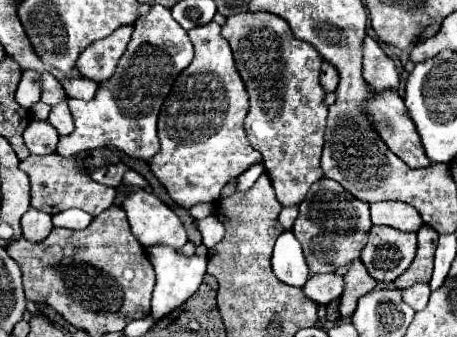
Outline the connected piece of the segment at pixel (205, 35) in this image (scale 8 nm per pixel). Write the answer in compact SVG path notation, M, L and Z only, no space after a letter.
M210 21L208 25L190 29L188 35L194 47L194 59L174 81L172 91L162 105L158 115L160 151L150 159L150 171L166 187L172 201L184 209L190 209L196 203L214 203L230 179L244 173L252 163L262 161L262 155L254 151L246 137L244 117L248 113L248 93L236 71L230 45L220 35L220 25Z

